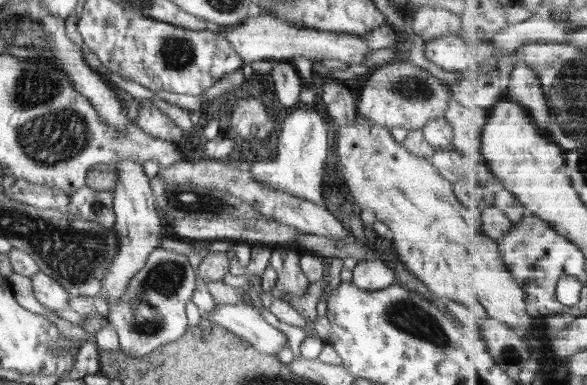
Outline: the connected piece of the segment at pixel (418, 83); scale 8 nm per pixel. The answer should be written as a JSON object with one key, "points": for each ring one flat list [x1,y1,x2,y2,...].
{"points":[[395,60,374,68,367,76,357,98,356,112,359,117,388,129,405,127,417,130,429,121,443,117,451,97,449,82,440,81,410,60]]}

